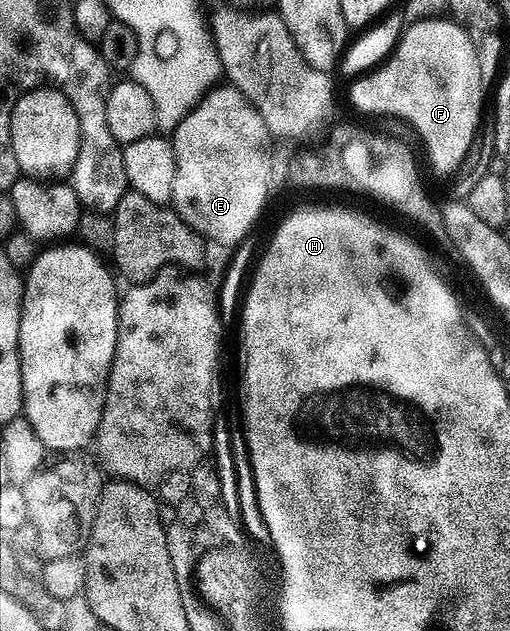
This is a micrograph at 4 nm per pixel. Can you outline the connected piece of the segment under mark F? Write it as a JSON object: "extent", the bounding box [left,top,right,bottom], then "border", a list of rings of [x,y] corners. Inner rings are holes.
{"extent":[351,16,485,174],"border":[[[440,16],[438,18],[430,18],[429,20],[421,20],[420,22],[410,23],[399,35],[399,41],[395,44],[395,49],[387,55],[385,61],[376,66],[374,70],[356,77],[351,82],[352,86],[352,107],[359,109],[363,114],[392,114],[395,118],[404,118],[417,133],[423,137],[423,142],[427,145],[427,154],[431,157],[431,162],[443,174],[451,174],[463,162],[463,157],[471,150],[471,141],[475,138],[475,129],[479,126],[479,117],[483,114],[483,94],[485,88],[481,84],[481,64],[477,64],[477,48],[473,48],[473,40],[469,40],[469,36],[456,24],[450,17]]]}

